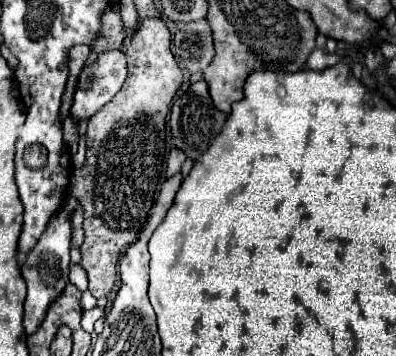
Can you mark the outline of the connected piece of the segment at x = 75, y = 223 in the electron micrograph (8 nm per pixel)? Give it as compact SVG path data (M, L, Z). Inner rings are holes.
M78 203L76 207L76 213L72 215L72 227L74 227L74 243L80 245L82 243L82 219L84 219L84 213L82 213L82 205Z

